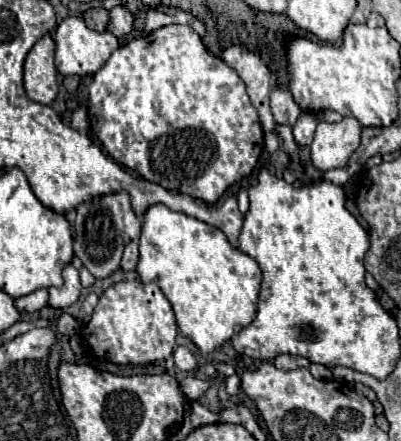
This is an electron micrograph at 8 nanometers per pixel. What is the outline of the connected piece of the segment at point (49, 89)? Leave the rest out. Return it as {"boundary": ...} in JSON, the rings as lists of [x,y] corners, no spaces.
{"boundary":[[[44,35],[36,41],[24,61],[24,89],[26,95],[42,105],[50,105],[58,93],[54,67],[54,41]]]}

